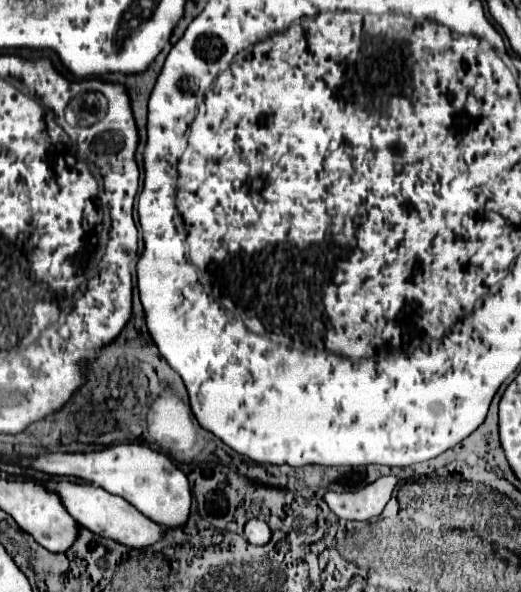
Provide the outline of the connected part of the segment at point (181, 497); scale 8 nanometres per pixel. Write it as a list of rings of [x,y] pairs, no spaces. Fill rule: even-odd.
[[[120,443],[90,453],[50,453],[36,459],[24,457],[22,465],[32,465],[48,475],[74,475],[90,481],[108,493],[120,495],[146,517],[164,527],[178,527],[184,519],[188,519],[190,485],[186,475],[164,453],[158,453],[144,443]]]

